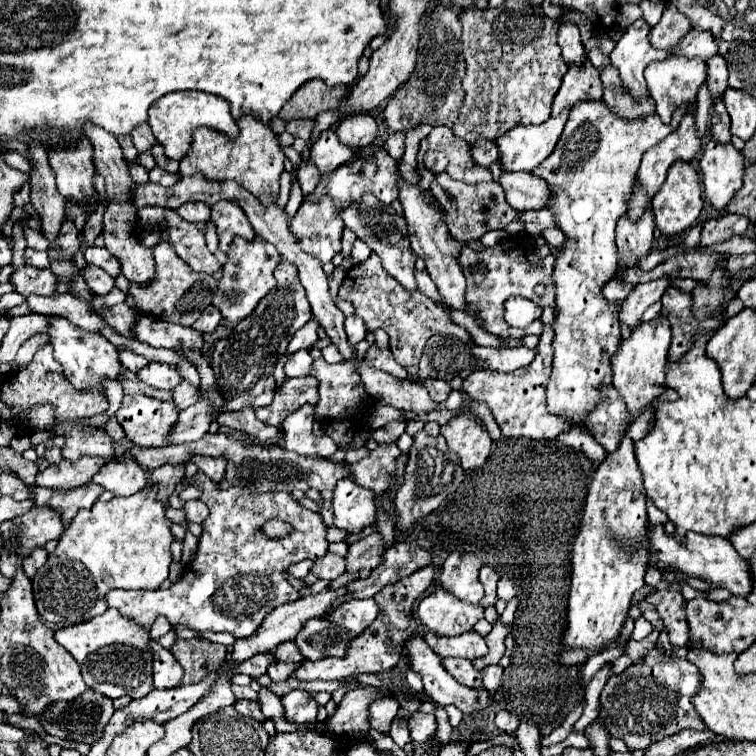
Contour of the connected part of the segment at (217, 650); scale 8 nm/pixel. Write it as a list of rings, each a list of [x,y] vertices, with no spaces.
[[[177,638],[171,646],[171,652],[173,656],[181,656],[181,666],[185,666],[183,684],[201,682],[225,662],[225,646],[209,640]]]

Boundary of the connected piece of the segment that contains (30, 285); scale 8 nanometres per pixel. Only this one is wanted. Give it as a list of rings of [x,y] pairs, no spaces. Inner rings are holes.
[[[23,266],[19,270],[13,270],[9,282],[13,284],[17,294],[27,298],[31,294],[39,294],[39,296],[53,294],[57,278],[53,278],[53,272],[49,268],[33,270],[33,266]]]

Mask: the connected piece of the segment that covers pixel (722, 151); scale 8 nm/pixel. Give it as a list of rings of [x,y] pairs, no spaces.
[[[711,140],[703,148],[701,156],[701,174],[705,196],[713,208],[723,210],[733,194],[741,188],[743,182],[743,154],[733,148],[733,144],[719,144]]]

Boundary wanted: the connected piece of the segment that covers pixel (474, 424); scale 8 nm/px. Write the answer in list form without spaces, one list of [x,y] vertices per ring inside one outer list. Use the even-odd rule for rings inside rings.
[[[471,414],[451,418],[441,426],[441,436],[445,438],[449,450],[459,456],[463,470],[479,468],[491,452],[491,438],[487,430]]]

